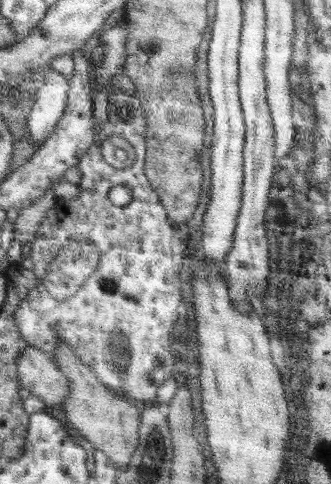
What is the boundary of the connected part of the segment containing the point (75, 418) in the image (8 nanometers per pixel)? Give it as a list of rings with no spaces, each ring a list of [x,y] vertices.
[[[60,344],[54,352],[52,359],[58,369],[66,375],[70,394],[63,402],[64,414],[66,414],[72,431],[75,435],[84,438],[98,450],[109,457],[117,467],[127,466],[132,454],[139,444],[139,426],[141,421],[142,406],[115,394],[114,390],[98,382],[94,372],[87,364],[80,361],[80,358],[70,350],[70,346]]]

